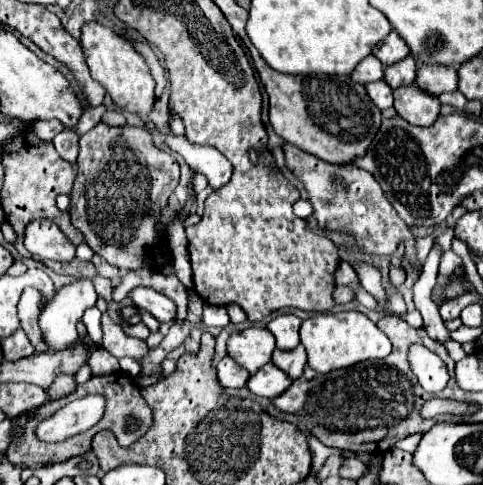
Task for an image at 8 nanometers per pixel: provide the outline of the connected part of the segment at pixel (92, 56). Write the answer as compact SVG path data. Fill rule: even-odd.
M86 22L82 26L80 46L90 68L90 76L106 88L106 92L120 110L138 114L140 118L148 116L154 110L154 80L144 58L132 48L128 40L118 36L112 28L102 26L100 22Z

